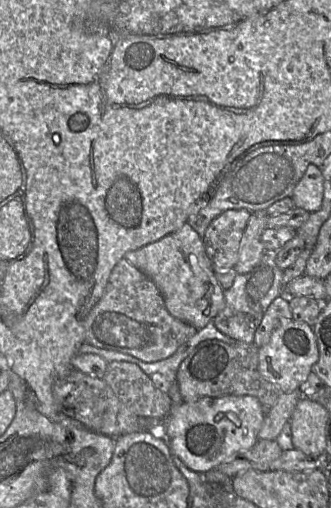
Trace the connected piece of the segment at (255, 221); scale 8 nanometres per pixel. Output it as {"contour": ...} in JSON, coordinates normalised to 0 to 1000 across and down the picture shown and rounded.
{"contour":[[[804,411],[758,419],[722,482],[719,512],[707,524],[713,537],[755,535],[798,504],[804,494],[789,463],[807,445],[810,427]]]}

